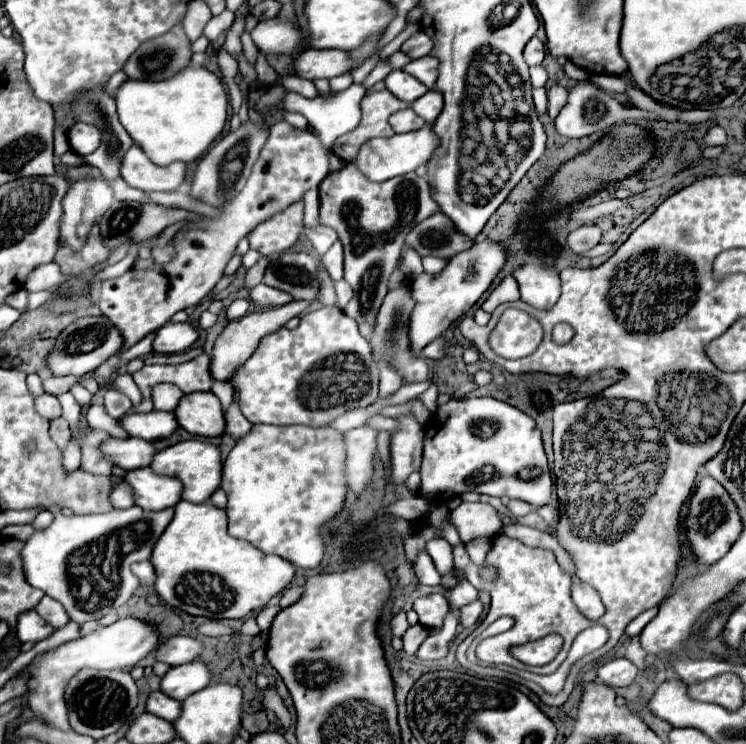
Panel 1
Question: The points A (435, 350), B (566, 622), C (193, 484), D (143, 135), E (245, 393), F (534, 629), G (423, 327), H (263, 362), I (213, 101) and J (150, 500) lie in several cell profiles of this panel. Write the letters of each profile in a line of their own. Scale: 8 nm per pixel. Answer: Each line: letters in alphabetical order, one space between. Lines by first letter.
A
B F
C
D I
E H
G
J

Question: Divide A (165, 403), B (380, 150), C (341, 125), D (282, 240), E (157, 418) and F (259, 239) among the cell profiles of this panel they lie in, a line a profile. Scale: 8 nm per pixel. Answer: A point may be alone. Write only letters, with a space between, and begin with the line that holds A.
A
B
C
D F
E

